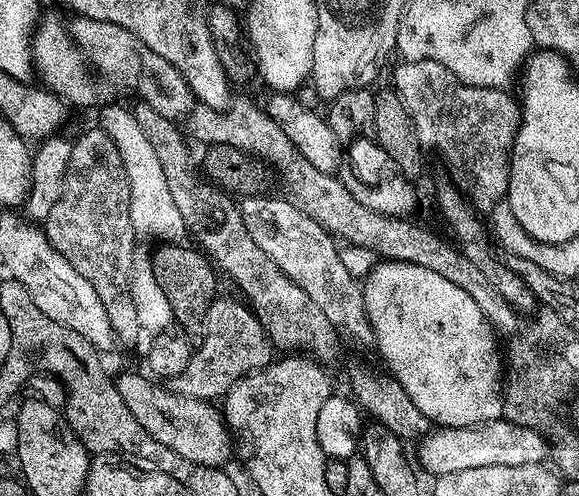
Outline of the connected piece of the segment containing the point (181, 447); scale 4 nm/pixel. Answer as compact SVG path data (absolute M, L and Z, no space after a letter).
M124 372L115 377L116 389L118 394L122 394L122 402L126 402L130 414L138 418L142 430L190 462L211 468L227 465L227 460L232 456L233 437L228 425L224 423L221 409L206 400L174 394L163 383L153 382L147 375L144 376L136 372Z

